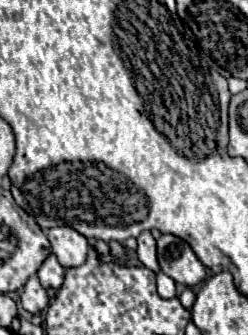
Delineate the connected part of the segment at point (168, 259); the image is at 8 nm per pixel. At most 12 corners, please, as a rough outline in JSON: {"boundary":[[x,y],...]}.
{"boundary":[[162,234],[158,264],[178,284],[206,280],[190,244]]}

